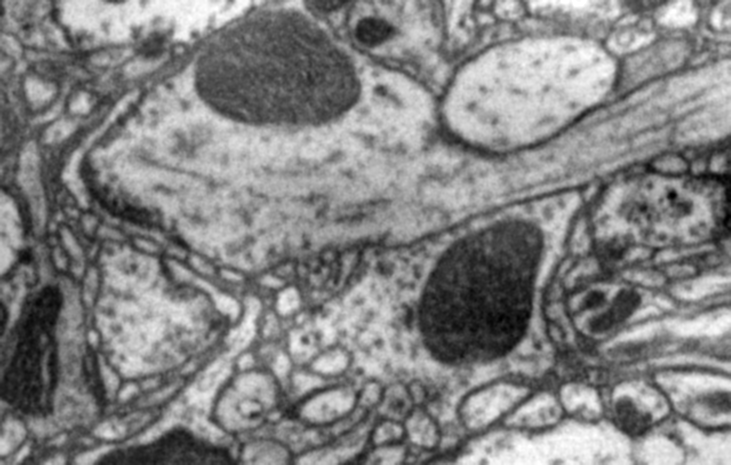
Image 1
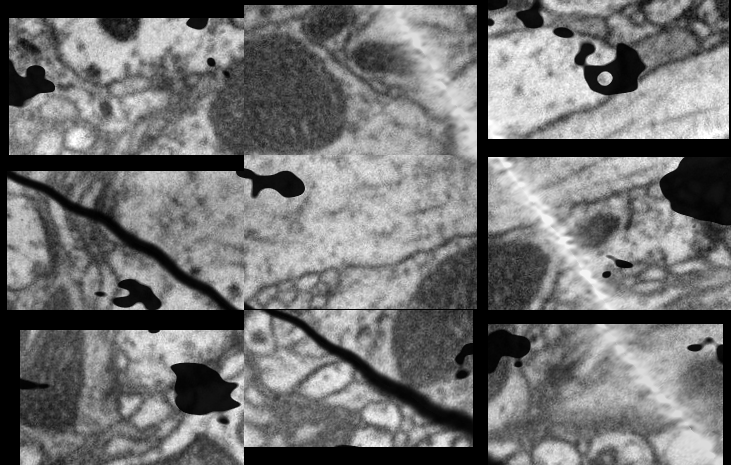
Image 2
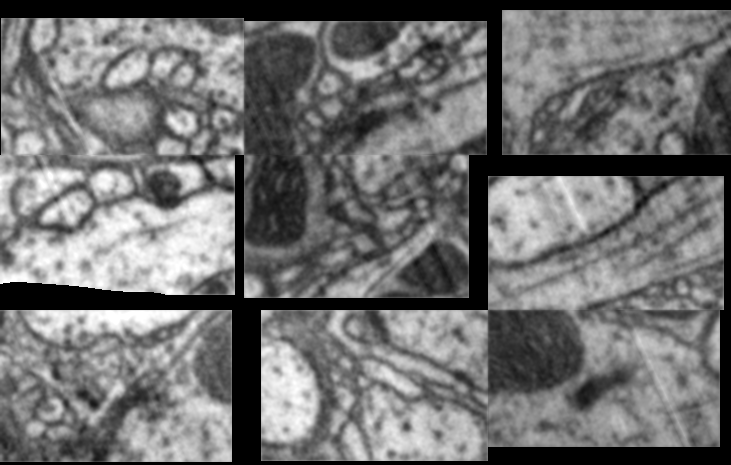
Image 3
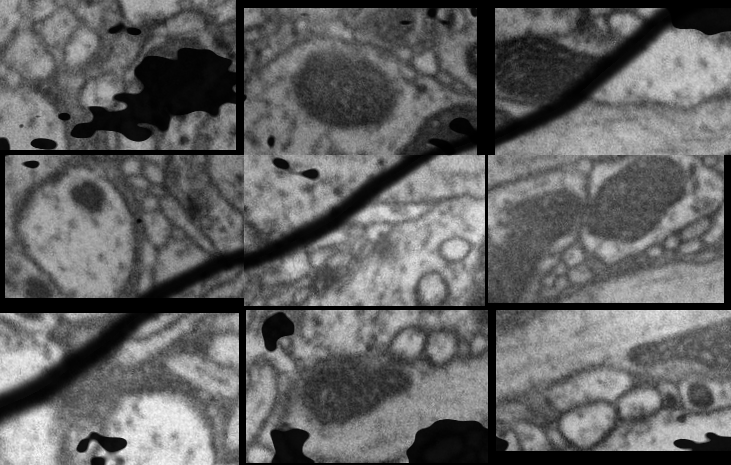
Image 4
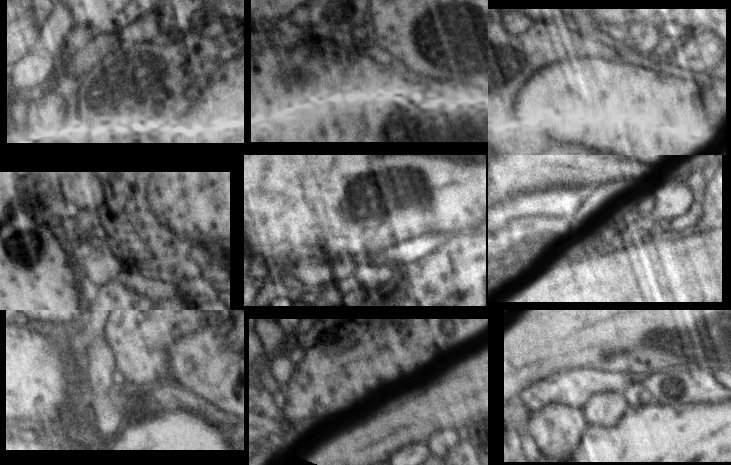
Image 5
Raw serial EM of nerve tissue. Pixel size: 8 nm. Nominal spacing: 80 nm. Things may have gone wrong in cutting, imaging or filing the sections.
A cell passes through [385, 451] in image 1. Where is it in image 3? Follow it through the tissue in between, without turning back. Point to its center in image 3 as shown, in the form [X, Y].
[171, 154]

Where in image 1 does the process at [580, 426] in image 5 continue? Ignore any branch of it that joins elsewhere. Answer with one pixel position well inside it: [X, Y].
[543, 410]

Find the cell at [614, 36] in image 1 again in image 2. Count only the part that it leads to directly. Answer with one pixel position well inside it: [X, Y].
[621, 33]

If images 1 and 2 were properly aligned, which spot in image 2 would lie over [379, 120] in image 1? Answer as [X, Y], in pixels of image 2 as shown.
[367, 148]

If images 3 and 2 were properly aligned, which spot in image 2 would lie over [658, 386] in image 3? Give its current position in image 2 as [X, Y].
[414, 155]

